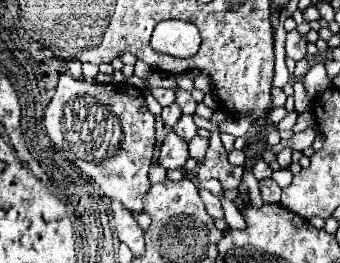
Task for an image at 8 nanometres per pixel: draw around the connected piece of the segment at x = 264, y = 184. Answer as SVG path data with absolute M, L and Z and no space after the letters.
M262 179L258 185L264 203L280 203L280 187L274 179Z

